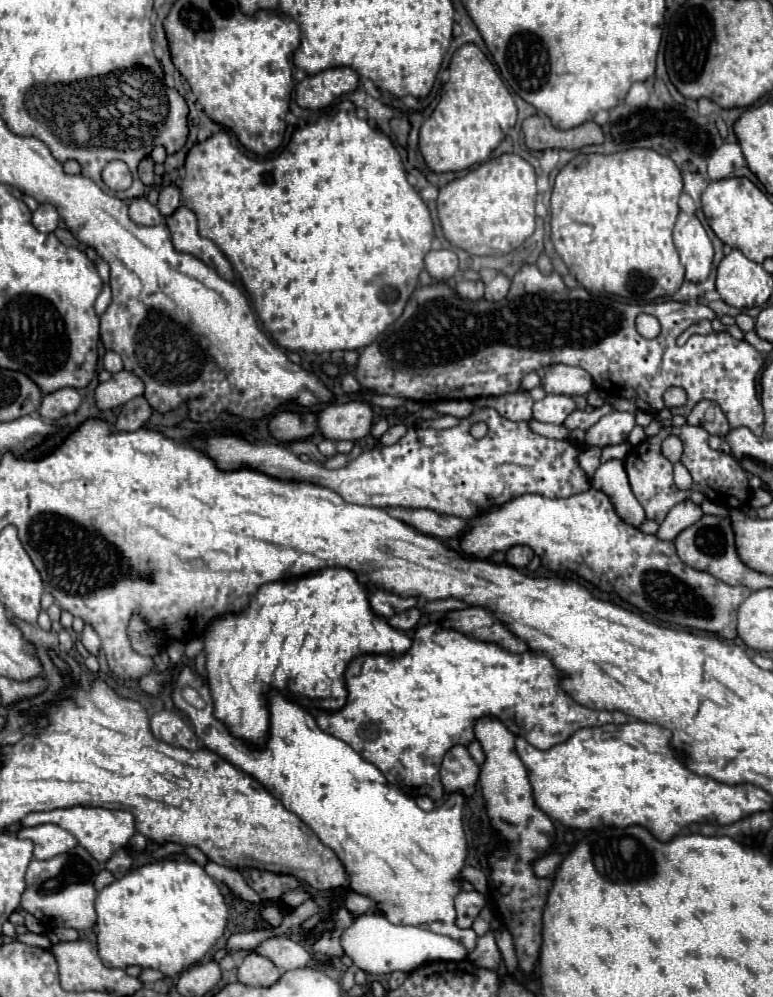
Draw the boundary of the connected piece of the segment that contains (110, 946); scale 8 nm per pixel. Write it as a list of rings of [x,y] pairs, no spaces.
[[[170,859],[132,869],[122,879],[104,887],[96,897],[96,913],[98,955],[106,967],[126,969],[130,965],[138,965],[142,969],[158,969],[166,977],[178,977],[184,969],[200,963],[224,935],[228,923],[228,907],[214,879],[194,861]]]

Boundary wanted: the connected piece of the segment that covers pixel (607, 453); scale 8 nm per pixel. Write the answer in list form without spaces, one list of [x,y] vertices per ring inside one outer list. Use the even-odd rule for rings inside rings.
[[[618,443],[618,445],[610,445],[602,449],[602,461],[608,459],[624,459],[630,451],[630,443]]]

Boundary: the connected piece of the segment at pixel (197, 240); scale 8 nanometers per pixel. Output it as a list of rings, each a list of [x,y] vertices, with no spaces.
[[[180,207],[172,217],[166,219],[166,225],[172,233],[172,243],[178,253],[190,253],[198,257],[202,263],[206,263],[208,267],[212,267],[222,279],[230,283],[236,281],[234,269],[230,261],[222,255],[222,251],[210,239],[202,239],[198,235],[196,215],[190,209]]]

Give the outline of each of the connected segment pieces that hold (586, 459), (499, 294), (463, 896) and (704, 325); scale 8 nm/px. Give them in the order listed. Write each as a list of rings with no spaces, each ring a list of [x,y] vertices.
[[[586,447],[586,449],[582,449],[582,453],[580,453],[580,457],[578,457],[578,463],[580,463],[580,467],[586,471],[586,475],[592,479],[592,475],[594,475],[594,471],[596,471],[596,467],[600,465],[600,449],[598,447]]]
[[[496,275],[488,285],[486,285],[486,299],[488,301],[498,301],[498,299],[504,299],[506,293],[510,289],[510,279],[506,275]]]
[[[460,891],[456,897],[456,925],[458,927],[470,927],[472,925],[472,915],[478,915],[480,909],[484,907],[484,897],[478,891],[466,893]]]
[[[703,320],[691,325],[684,333],[682,333],[682,335],[680,335],[680,337],[678,337],[676,343],[681,346],[684,345],[693,334],[707,335],[712,331],[711,321]]]

